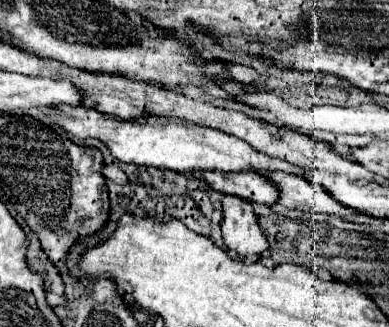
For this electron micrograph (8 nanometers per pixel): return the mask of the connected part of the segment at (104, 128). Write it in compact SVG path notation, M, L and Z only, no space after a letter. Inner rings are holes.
M59 106L63 114L47 112L53 122L57 122L63 130L71 132L77 138L97 138L109 146L111 154L119 162L133 162L141 166L155 166L161 170L175 172L195 172L195 170L219 170L219 172L287 172L287 174L305 174L301 168L291 166L289 162L271 158L267 154L257 152L247 142L223 134L221 130L195 126L191 122L183 122L177 118L115 118L113 114L103 114L95 108L85 106Z

